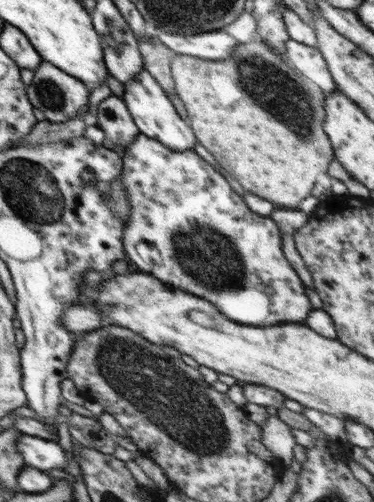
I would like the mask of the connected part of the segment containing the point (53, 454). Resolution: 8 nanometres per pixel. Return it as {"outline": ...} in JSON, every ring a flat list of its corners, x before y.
{"outline":[[22,434,16,445,27,467,48,471,64,470,67,466,67,452,58,442]]}

